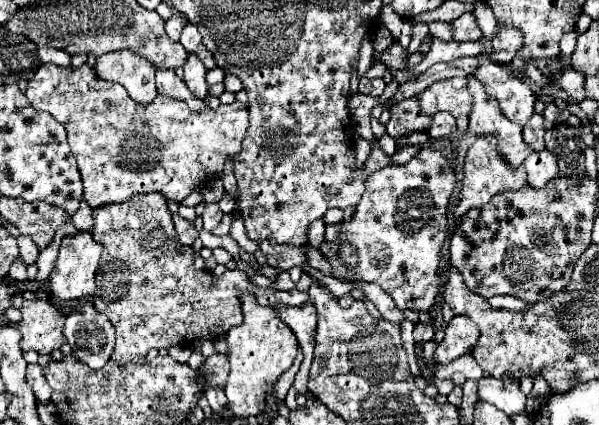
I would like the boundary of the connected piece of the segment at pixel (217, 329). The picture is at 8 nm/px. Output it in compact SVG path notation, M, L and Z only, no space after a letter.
M160 193L136 195L128 203L110 203L104 207L96 207L92 235L96 241L106 243L106 260L103 261L104 263L108 261L108 267L104 267L108 268L106 276L101 274L102 297L94 297L94 307L106 313L112 325L116 327L116 345L112 351L112 361L120 365L126 365L130 361L144 361L150 349L162 349L162 347L170 349L174 345L192 345L192 341L198 339L216 341L224 337L230 331L230 327L242 323L238 291L244 287L240 287L240 283L242 285L246 283L246 291L262 293L262 305L276 305L276 303L300 305L302 301L308 299L308 293L302 293L298 289L294 291L262 289L254 285L248 279L248 275L240 269L226 271L220 277L208 271L196 271L194 251L192 247L178 243L172 215L168 211L164 195Z

